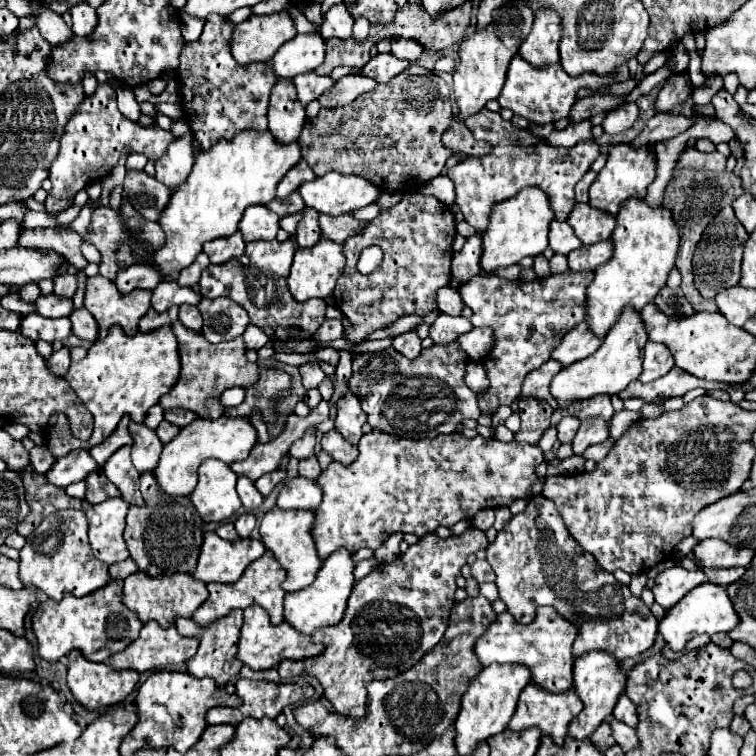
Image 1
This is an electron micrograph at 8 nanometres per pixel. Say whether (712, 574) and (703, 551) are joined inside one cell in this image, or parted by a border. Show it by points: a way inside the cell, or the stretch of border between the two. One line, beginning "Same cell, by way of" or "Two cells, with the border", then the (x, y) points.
Two cells, with the border (703, 569), (726, 569), (738, 566), (747, 568)

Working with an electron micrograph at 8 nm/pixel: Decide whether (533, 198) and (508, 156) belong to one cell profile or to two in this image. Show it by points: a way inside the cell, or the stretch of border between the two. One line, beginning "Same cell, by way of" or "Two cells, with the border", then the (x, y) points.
Two cells, with the border (493, 208), (497, 203), (502, 203), (511, 197), (515, 197), (523, 189), (536, 187), (542, 189), (547, 194), (554, 213), (554, 220)

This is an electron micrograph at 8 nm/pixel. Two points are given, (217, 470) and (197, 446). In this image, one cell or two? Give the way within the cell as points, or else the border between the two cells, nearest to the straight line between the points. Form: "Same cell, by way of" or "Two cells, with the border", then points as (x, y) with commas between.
Two cells, with the border (190, 496), (198, 483), (199, 467), (206, 460), (215, 458), (231, 466)

